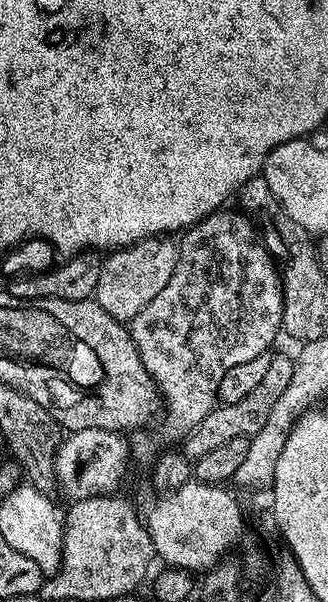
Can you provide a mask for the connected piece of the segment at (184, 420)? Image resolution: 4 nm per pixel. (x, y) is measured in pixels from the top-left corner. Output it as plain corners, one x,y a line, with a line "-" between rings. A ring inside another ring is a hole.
223,208
214,211
205,220
191,226
189,230
181,235
178,242
176,272
172,272
172,280
168,280
168,284
164,284
161,292
153,298
152,304
148,304
148,308
144,308
144,312
137,314
134,321
129,323
128,326
130,335
134,338
136,348
140,352
140,360
144,360
144,368
148,368
148,372
162,392
164,414
167,414
166,422
172,429
182,430
181,432
189,432
194,427
199,426
204,420
204,416
208,416
208,412
212,412
214,407
219,405
218,389
220,388
220,380
224,380
228,368
236,368
236,364
244,364
256,356
267,353
271,349
269,346
277,340
278,334
280,335
282,330
284,296
282,295
282,276
279,263
274,263
277,262
275,255
266,249
266,244
260,237
257,225
245,213
239,212
237,209
235,209
236,211
230,209

